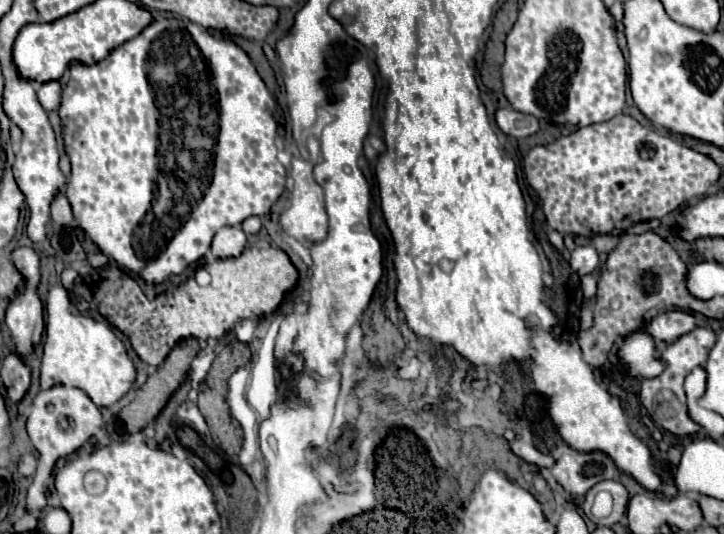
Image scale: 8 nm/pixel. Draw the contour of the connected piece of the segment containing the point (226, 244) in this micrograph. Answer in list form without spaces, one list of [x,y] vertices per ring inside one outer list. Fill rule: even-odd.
[[[222,227],[214,235],[212,253],[216,257],[238,257],[246,245],[246,233],[240,227]]]

